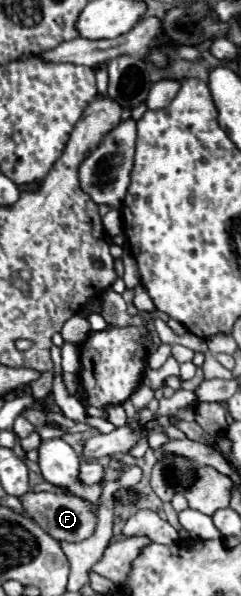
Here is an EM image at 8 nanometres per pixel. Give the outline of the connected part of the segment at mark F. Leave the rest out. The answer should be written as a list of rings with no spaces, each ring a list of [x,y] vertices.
[[[28,492],[22,496],[22,504],[28,512],[28,516],[54,540],[66,540],[66,542],[84,542],[96,532],[98,512],[96,508],[78,498],[78,496],[66,496],[66,494],[54,494],[54,492]]]

